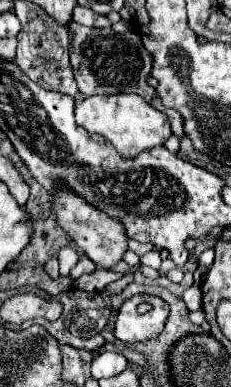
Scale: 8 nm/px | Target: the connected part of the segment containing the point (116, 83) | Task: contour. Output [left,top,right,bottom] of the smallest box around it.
[69,21,185,137]

